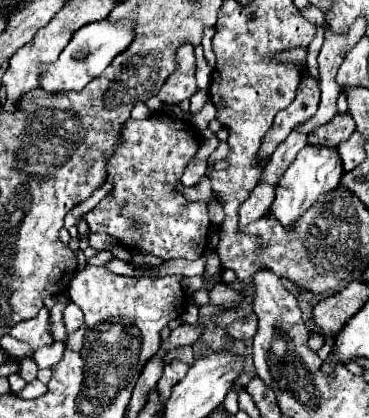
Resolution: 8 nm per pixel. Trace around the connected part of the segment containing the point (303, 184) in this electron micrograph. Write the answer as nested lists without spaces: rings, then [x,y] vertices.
[[[307,144],[307,148],[303,148],[297,158],[293,160],[293,164],[289,166],[289,172],[285,172],[285,176],[281,178],[279,186],[277,186],[277,198],[271,206],[273,216],[279,220],[279,224],[289,232],[295,228],[295,222],[319,200],[319,196],[335,190],[339,186],[343,168],[341,168],[341,158],[337,156],[335,148],[329,146],[311,146]]]

